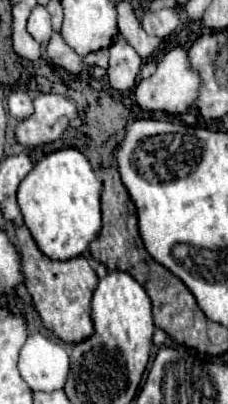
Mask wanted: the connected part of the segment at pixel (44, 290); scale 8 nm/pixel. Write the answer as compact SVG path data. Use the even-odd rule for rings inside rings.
M27 226L17 228L17 242L23 254L23 272L27 278L27 292L33 298L33 304L43 320L43 324L63 342L77 344L87 340L93 334L91 322L91 296L97 288L97 274L89 266L87 258L77 256L65 262L49 260L35 244Z

